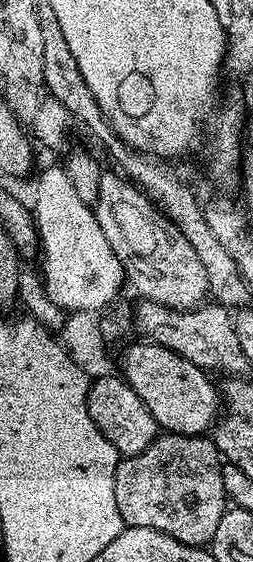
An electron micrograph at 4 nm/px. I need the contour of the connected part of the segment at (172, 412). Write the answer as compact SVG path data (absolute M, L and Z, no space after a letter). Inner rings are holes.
M139 343L143 344L129 345L123 356L123 379L138 394L141 402L149 406L163 432L176 432L182 436L204 435L221 412L221 392L211 381L214 379L173 350L162 348L160 344Z

